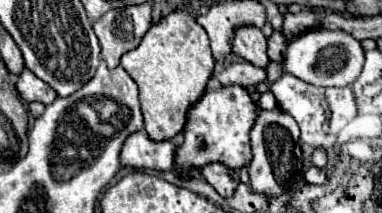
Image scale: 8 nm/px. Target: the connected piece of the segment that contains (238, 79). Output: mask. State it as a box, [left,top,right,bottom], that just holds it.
[218,61,266,87]

